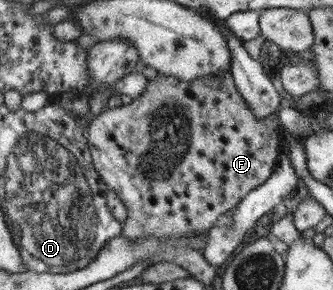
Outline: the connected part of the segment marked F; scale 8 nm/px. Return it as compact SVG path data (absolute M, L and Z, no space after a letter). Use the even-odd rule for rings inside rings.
M225 72L222 78L215 76L205 76L193 81L186 82L165 74L157 74L153 80L147 80L145 89L138 98L133 98L128 105L122 105L113 109L102 111L96 117L89 120L87 129L87 143L92 155L93 165L103 181L108 185L109 190L113 190L125 204L128 217L122 223L121 237L125 237L129 243L137 245L143 239L171 239L185 237L191 233L201 233L203 230L209 230L218 224L218 218L227 211L237 208L237 204L256 187L259 187L272 173L280 159L280 147L284 141L285 133L279 123L278 113L269 116L266 120L258 120L255 112L250 105L243 99L240 91L237 89L235 78Z

